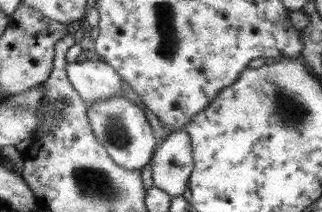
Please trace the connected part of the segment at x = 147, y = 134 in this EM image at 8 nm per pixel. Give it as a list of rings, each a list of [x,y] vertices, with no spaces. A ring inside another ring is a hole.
[[[123,95],[97,100],[86,108],[86,114],[97,141],[117,165],[141,171],[142,167],[150,163],[157,146],[155,132],[149,125],[145,112],[134,101]]]

